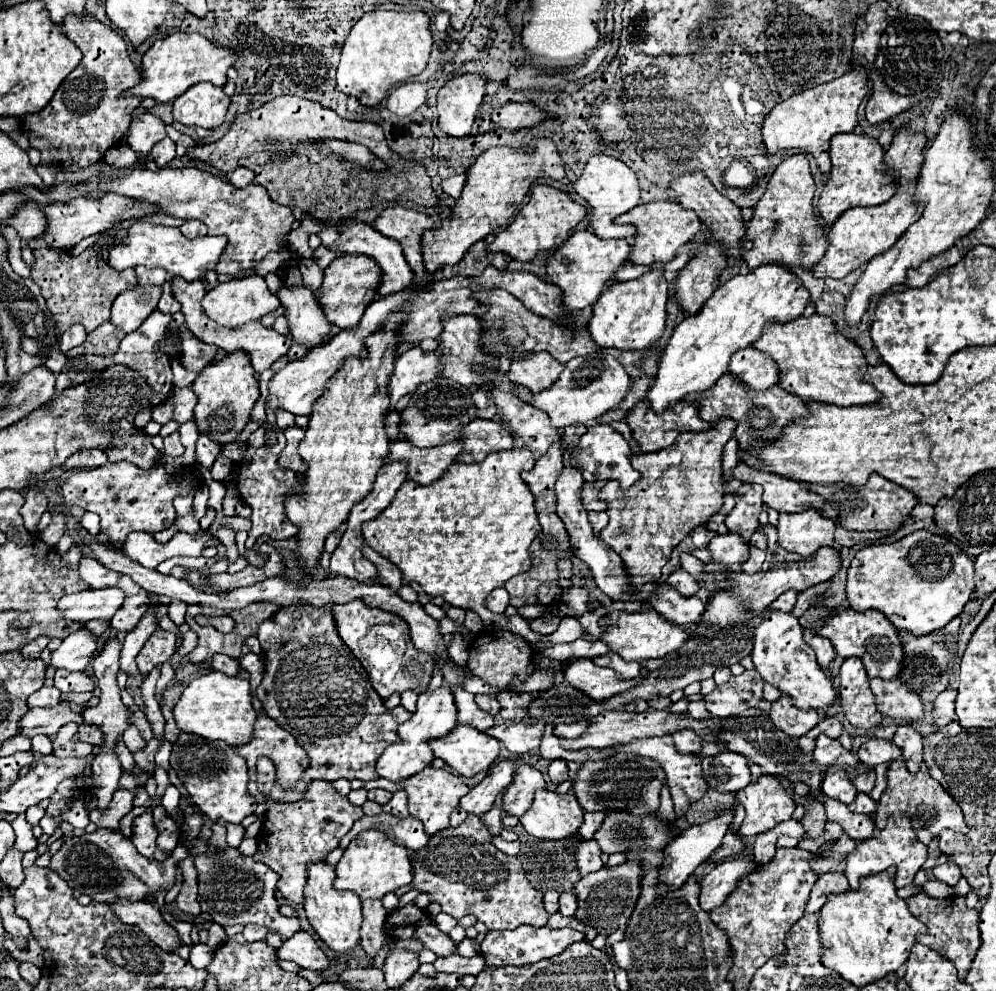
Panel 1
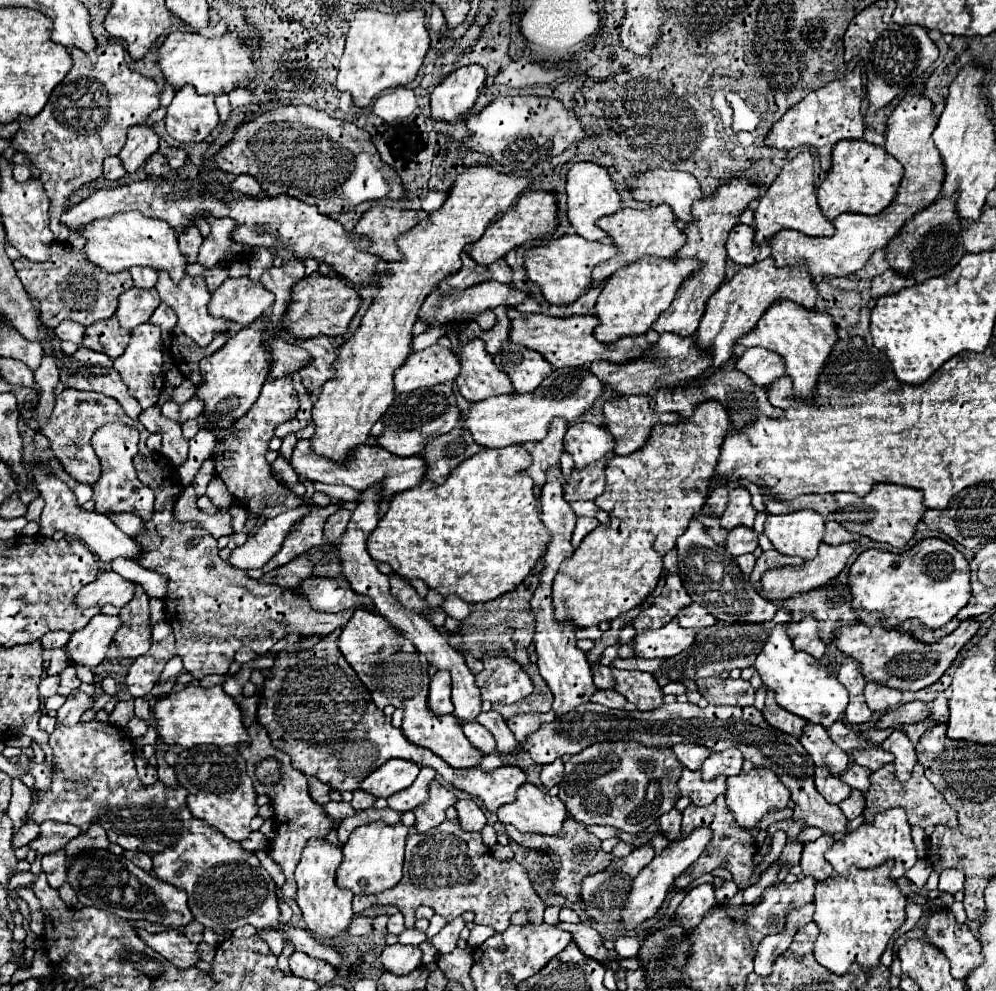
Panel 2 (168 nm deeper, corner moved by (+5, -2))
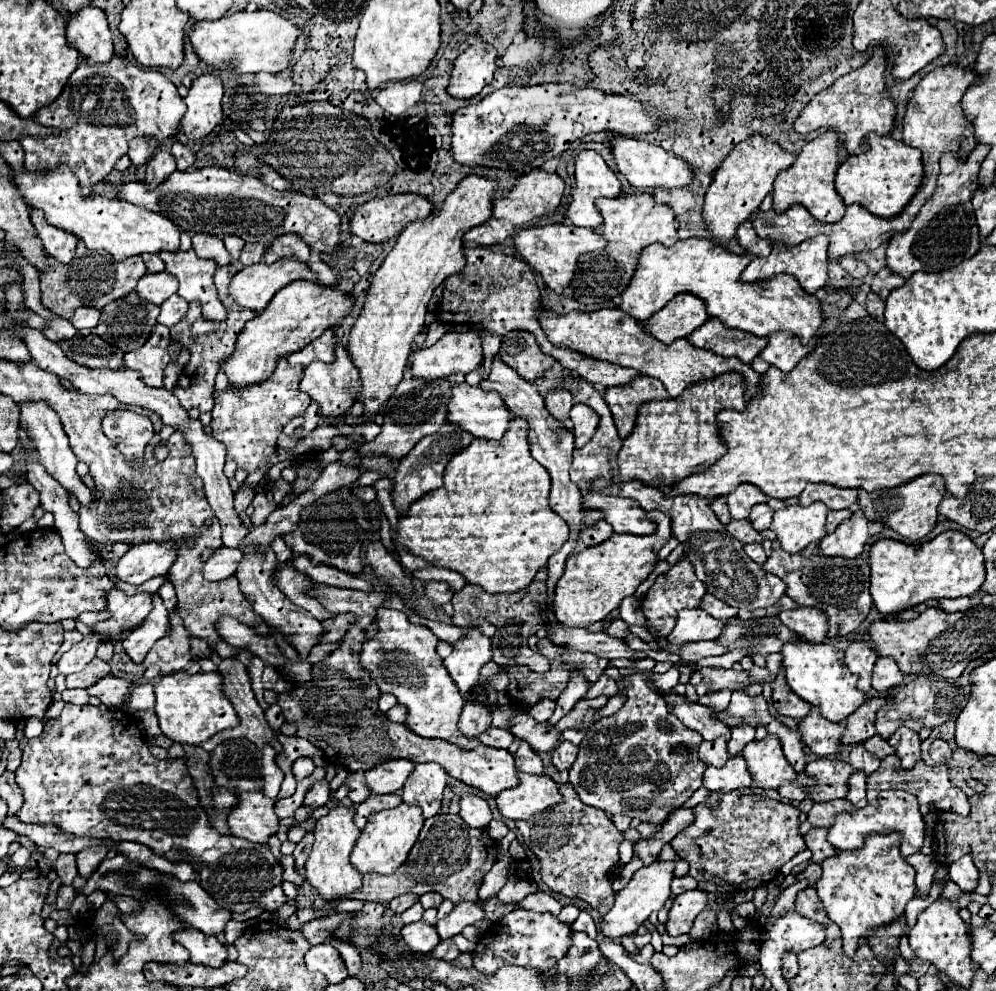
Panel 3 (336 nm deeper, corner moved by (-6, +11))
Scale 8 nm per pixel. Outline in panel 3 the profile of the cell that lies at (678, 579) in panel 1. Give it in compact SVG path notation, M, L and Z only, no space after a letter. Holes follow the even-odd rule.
M681 558L675 566L669 568L669 572L661 574L655 584L649 588L647 596L643 598L643 614L649 624L649 632L657 636L667 636L675 626L675 614L683 608L697 608L701 598L705 596L705 586L695 578L695 570L687 558Z

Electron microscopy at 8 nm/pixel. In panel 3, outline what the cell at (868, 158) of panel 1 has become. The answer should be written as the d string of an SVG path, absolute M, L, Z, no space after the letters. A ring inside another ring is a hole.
M871 132L871 136L865 140L867 150L859 156L849 156L837 170L835 178L835 190L843 198L843 202L849 204L861 204L875 216L895 216L903 210L903 206L913 198L917 192L917 186L923 178L923 164L921 164L921 152L917 148L909 148L901 140L895 140L891 136L879 136Z

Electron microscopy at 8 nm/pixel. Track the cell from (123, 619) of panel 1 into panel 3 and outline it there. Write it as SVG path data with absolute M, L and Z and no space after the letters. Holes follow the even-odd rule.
M153 594L151 614L137 628L133 628L123 640L125 652L131 656L133 662L139 664L145 658L145 654L155 646L155 642L167 634L167 628L169 628L169 612L163 606L161 596Z

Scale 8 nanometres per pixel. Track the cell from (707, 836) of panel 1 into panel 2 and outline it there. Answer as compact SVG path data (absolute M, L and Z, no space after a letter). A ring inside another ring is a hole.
M700 827L696 831L692 831L690 837L686 839L680 839L680 841L672 841L660 855L656 855L652 859L652 863L648 863L638 875L636 879L632 881L632 889L630 889L630 897L624 905L624 911L622 911L622 925L624 925L624 931L634 931L638 929L646 919L652 919L656 915L656 911L662 907L664 899L666 899L666 893L668 893L668 887L674 883L674 879L678 875L682 875L698 857L700 853L704 851L704 847L708 845L708 841L712 839L712 831L708 831L708 827Z

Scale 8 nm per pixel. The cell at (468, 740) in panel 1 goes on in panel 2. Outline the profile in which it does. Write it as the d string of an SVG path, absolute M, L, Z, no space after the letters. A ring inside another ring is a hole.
M358 609L342 629L338 647L360 681L370 689L372 701L378 709L394 705L404 711L402 733L410 743L430 749L454 769L468 769L480 763L482 753L470 745L470 741L462 733L462 727L458 725L458 719L454 715L432 715L432 711L428 711L428 661L416 651L412 641L392 629L382 615Z

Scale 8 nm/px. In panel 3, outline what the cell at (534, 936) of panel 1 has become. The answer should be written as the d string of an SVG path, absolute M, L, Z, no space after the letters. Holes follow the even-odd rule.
M515 908L505 918L491 924L489 930L481 935L472 953L473 966L487 975L492 975L502 965L537 968L539 972L547 972L563 958L571 946L571 936L571 924L557 920L557 916L549 912L535 914L523 908Z

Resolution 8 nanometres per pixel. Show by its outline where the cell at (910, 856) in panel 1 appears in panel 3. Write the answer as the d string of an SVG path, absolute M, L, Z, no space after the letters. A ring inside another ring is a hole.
M889 790L883 792L879 796L879 804L877 806L865 806L861 810L855 812L843 812L837 816L835 824L829 828L829 842L837 848L837 850L859 850L863 848L863 842L869 834L887 834L887 832L901 832L903 834L903 842L901 842L901 854L903 858L915 854L921 850L923 846L923 830L925 830L925 822L923 816L919 814L919 806L913 794L909 792L901 792L899 790Z

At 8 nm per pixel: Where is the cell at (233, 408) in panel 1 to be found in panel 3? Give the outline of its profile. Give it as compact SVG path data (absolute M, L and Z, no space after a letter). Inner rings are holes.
M295 280L287 288L279 290L267 308L245 324L237 336L233 354L221 360L221 370L227 374L231 388L249 388L267 380L273 374L279 358L299 352L327 328L341 324L353 310L353 304L355 298L351 294L343 292L339 286L325 286L321 282Z

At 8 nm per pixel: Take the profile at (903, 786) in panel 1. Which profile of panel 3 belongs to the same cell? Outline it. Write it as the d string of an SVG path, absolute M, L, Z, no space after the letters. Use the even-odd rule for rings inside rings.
M891 754L891 756L881 760L881 766L871 776L867 776L867 800L869 800L869 804L875 804L879 792L883 792L883 790L905 790L905 792L915 794L919 800L919 808L921 808L923 816L927 816L931 810L943 810L943 812L953 810L953 812L959 812L961 816L969 814L969 800L967 800L965 792L961 792L957 786L953 786L949 782L945 764L927 766L923 760L919 760L915 764L915 768L903 770L899 756Z

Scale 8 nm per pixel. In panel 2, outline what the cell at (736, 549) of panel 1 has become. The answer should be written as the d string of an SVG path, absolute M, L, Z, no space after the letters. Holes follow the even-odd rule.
M736 527L728 533L726 539L726 551L734 557L744 555L744 553L752 553L758 547L758 535L754 533L754 529L748 527Z

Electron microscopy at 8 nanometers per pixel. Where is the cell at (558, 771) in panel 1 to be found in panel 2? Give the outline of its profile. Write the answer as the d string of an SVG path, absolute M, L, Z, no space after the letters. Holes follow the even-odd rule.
M556 759L554 763L546 765L546 767L542 769L542 773L540 773L540 781L542 781L542 785L544 785L546 789L558 785L558 783L562 781L562 771L564 771L564 763L562 763L562 759Z

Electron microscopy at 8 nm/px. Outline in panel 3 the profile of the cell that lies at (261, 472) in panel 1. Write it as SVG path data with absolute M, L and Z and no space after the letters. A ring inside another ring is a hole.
M283 358L277 362L277 368L269 380L243 390L229 388L213 394L215 406L211 410L211 416L213 416L211 422L215 422L215 426L211 426L213 428L211 436L225 444L227 460L235 460L237 466L247 472L265 468L265 478L267 478L267 472L269 472L267 464L273 450L277 448L275 442L283 426L291 418L303 416L303 412L311 404L311 398L307 398L307 394L299 390L301 378L303 378L301 366L289 366L287 358Z

